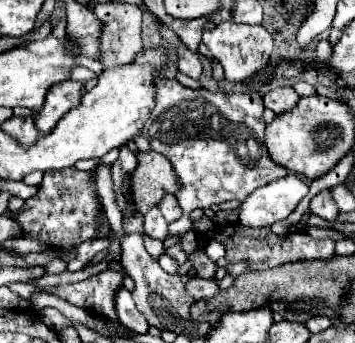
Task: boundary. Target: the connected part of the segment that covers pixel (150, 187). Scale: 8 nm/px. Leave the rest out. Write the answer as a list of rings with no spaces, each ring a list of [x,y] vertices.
[[[136,152],[138,158],[138,168],[130,174],[130,196],[140,214],[146,214],[150,206],[156,206],[164,194],[174,194],[178,190],[178,184],[174,182],[174,170],[170,170],[170,162],[162,158],[158,152]]]

